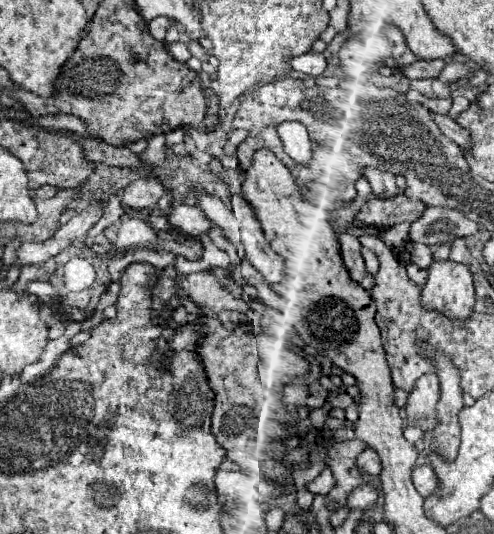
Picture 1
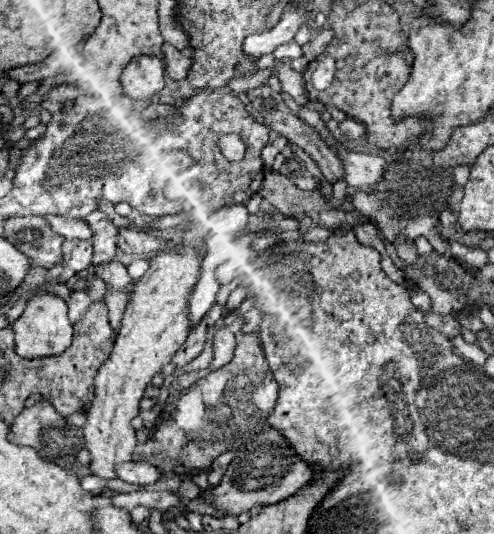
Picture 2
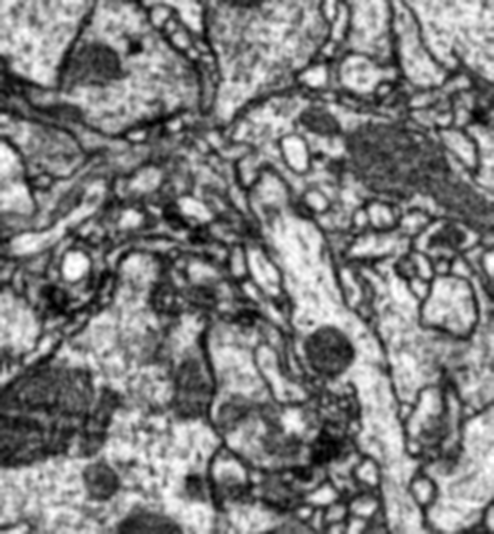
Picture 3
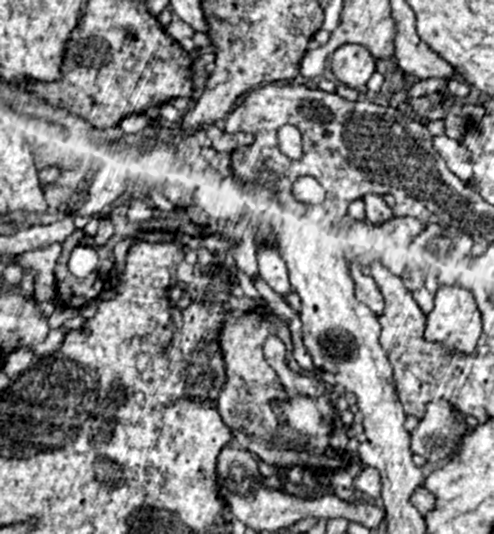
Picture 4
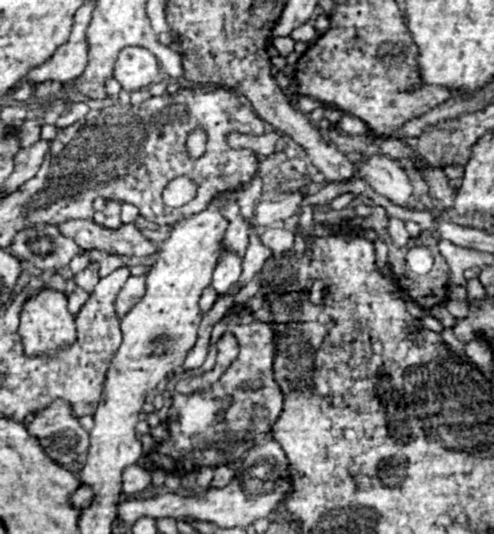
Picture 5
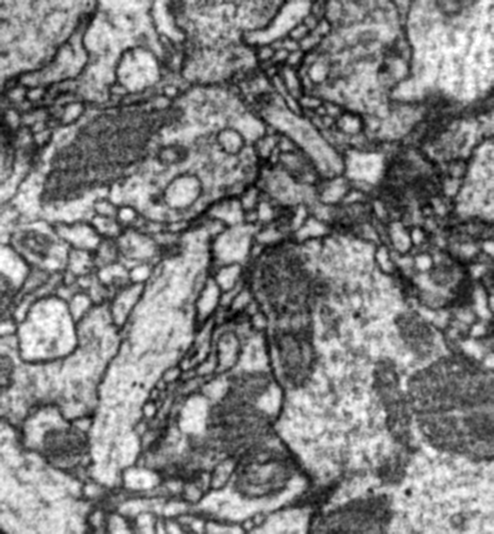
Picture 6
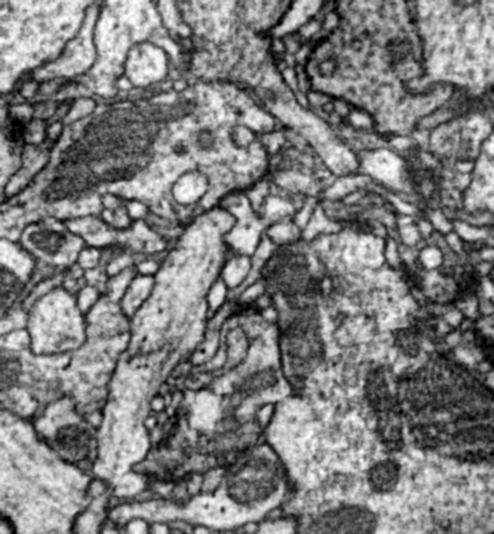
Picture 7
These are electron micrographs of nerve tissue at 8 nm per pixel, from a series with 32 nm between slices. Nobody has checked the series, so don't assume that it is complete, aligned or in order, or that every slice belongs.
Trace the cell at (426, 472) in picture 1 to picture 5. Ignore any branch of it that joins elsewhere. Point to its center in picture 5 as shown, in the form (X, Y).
(83, 498)

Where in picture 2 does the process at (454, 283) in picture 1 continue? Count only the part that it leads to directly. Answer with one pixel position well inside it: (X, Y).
(43, 330)

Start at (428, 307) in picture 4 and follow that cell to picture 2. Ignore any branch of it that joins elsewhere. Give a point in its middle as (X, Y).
(79, 302)

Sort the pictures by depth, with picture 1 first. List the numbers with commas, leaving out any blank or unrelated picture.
1, 3, 4, 5, 7, 6, 2

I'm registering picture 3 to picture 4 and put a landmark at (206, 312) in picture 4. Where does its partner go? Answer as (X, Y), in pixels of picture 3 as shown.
(197, 319)

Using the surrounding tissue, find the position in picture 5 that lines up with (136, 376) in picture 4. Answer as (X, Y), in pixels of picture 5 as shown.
(364, 374)

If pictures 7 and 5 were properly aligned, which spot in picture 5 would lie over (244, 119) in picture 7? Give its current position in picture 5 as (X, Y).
(235, 123)

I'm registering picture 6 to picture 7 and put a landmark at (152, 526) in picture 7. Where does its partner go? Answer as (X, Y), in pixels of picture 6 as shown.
(161, 522)

